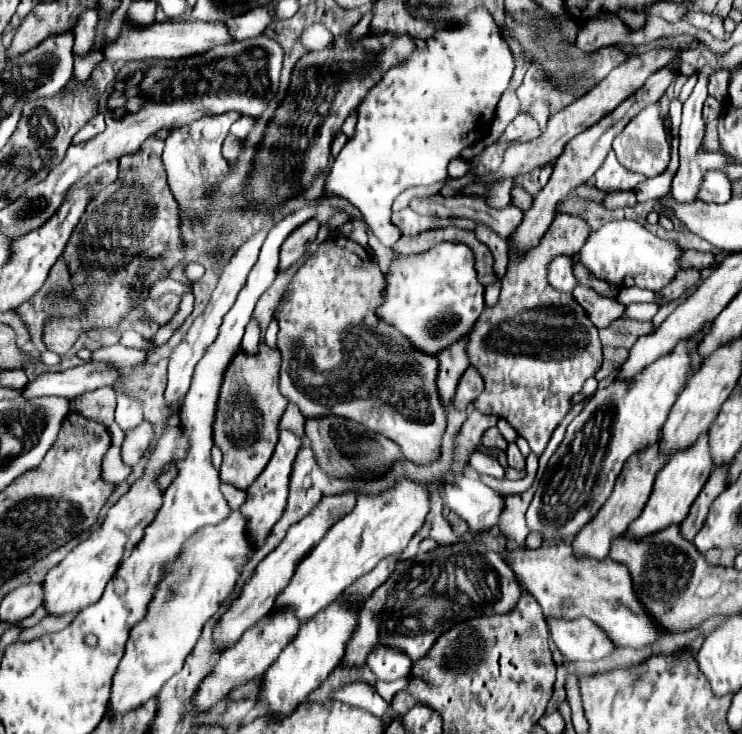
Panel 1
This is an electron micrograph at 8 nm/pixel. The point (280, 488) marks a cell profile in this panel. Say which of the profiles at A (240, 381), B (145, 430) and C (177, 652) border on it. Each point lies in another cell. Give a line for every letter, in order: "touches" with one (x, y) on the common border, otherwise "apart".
A: touches (268, 460)
B: apart
C: touches (246, 527)

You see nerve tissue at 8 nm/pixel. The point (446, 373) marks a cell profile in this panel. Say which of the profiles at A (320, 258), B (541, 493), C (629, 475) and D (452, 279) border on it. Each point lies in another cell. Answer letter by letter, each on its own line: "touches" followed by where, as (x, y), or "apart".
A: touches (436, 386)
B: apart
C: apart
D: touches (449, 345)

